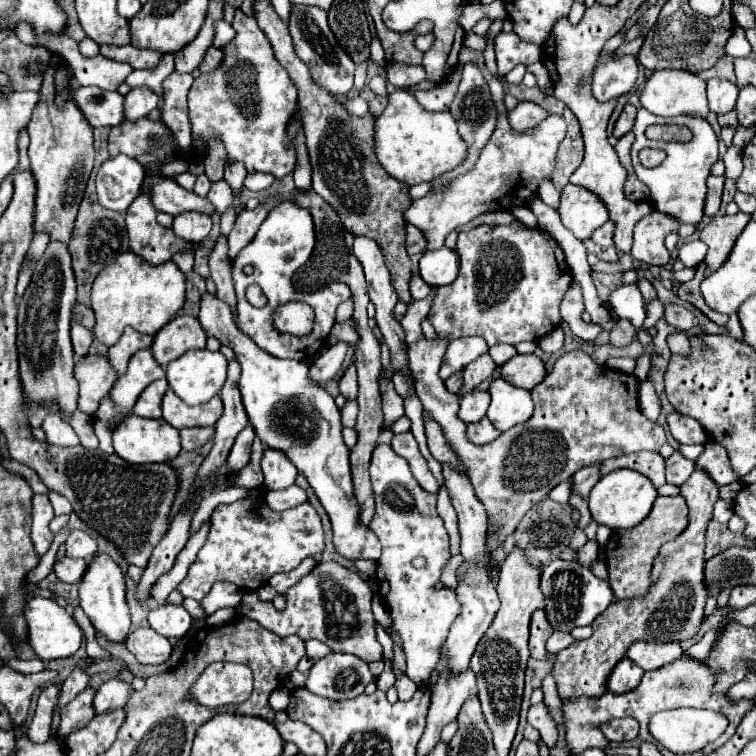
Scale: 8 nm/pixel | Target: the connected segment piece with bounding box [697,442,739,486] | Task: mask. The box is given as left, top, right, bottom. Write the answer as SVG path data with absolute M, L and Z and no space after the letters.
M707 442L703 454L697 458L699 468L703 468L719 486L723 484L731 484L737 482L739 476L735 474L735 470L731 470L731 462L729 456L725 452L723 446L715 444L715 442Z

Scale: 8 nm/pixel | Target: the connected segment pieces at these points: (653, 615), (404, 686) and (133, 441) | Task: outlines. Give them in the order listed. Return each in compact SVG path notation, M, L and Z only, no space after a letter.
M695 470L691 478L681 486L681 496L689 506L689 526L687 530L667 542L653 566L653 586L645 598L619 600L613 602L599 618L595 618L593 636L587 640L573 642L569 648L557 654L553 666L553 678L557 682L557 692L563 700L575 700L579 696L599 698L607 690L607 676L613 666L625 656L627 648L635 640L647 642L683 642L697 634L703 622L703 608L707 602L707 590L703 584L703 550L705 550L705 530L711 520L713 504L719 498L719 486Z
M407 676L397 678L395 686L397 686L397 692L399 692L399 700L409 700L415 694L415 690L417 690L417 684L411 682Z
M129 414L113 432L113 448L115 454L121 456L123 460L131 464L157 464L157 462L171 462L179 452L179 432L165 422L163 418L151 420L151 418L141 418L135 414Z

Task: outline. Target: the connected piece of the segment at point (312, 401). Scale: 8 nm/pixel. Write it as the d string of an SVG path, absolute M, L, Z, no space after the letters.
M205 294L201 300L199 322L207 336L217 338L221 344L231 346L239 364L241 380L239 390L249 422L255 426L257 438L275 450L283 450L291 458L293 466L303 474L309 486L315 490L321 506L333 524L333 544L337 552L349 560L355 558L381 558L381 544L377 536L359 524L359 504L353 496L351 470L349 470L349 448L343 442L341 410L335 400L325 392L323 386L311 386L307 382L309 366L305 362L281 360L265 350L259 350L255 342L237 330L231 310L219 298Z

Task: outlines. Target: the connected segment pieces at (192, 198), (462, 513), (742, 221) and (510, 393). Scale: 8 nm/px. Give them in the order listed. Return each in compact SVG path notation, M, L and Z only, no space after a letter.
M159 174L145 176L145 190L151 194L151 202L157 212L177 216L185 210L197 210L213 214L215 208L207 198L201 198L185 188L181 188L173 178L163 178Z
M443 468L445 486L449 490L453 508L459 516L459 534L461 534L461 554L465 562L475 562L483 554L485 544L485 530L487 530L487 518L485 508L477 500L473 486L465 474L461 474L457 468L447 470Z
M737 212L735 216L715 216L703 230L701 240L709 246L709 254L703 264L709 272L715 272L731 254L731 246L735 246L735 238L745 230L749 222L749 214Z
M495 378L489 386L491 406L487 410L487 418L501 432L513 428L515 424L527 422L533 414L533 400L529 390L517 388L503 378Z

